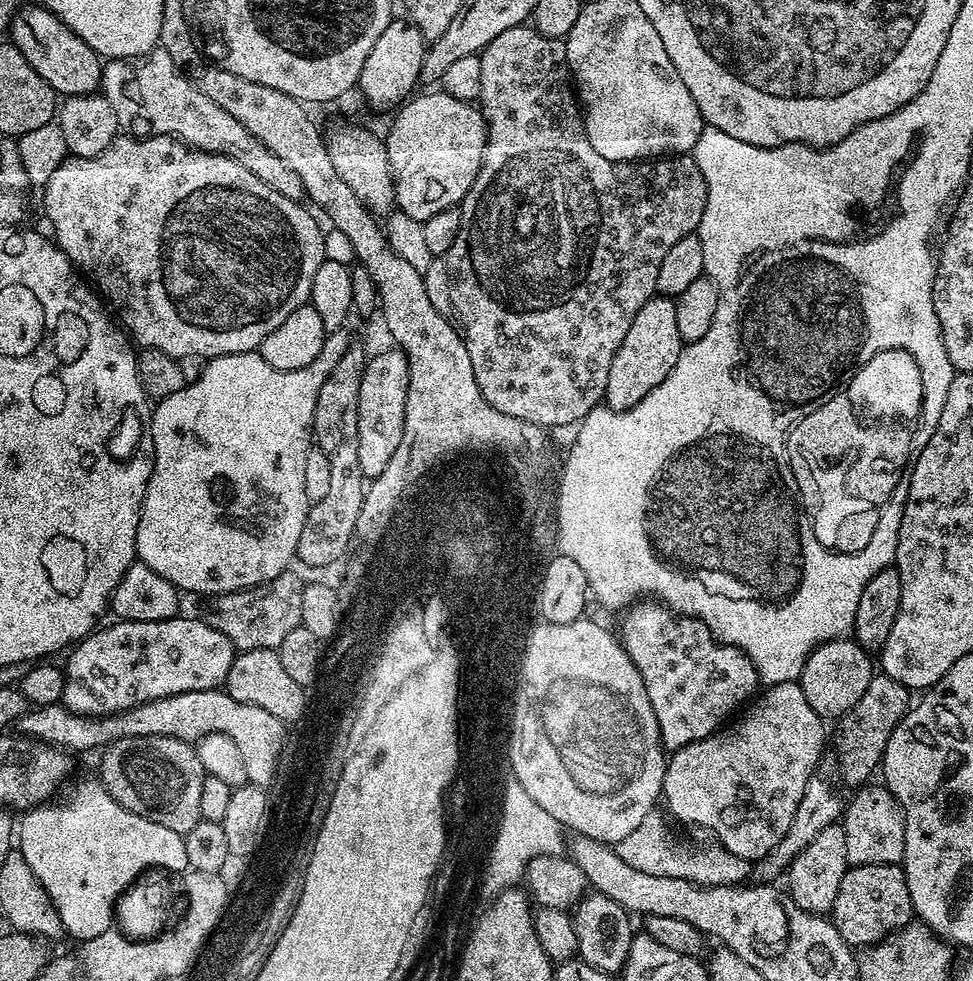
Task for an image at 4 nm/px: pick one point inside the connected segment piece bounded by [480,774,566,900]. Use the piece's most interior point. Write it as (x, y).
(525, 830)

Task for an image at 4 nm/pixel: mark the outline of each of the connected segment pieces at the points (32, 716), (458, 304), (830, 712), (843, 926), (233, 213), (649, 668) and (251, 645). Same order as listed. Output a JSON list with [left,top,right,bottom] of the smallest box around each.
[[18,690,286,787],[424,26,708,430],[798,638,874,722],[830,864,913,950],[42,134,326,362],[618,603,758,750],[206,570,305,652]]

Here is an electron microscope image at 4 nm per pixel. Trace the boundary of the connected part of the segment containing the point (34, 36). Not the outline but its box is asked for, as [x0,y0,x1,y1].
[10,6,102,97]

